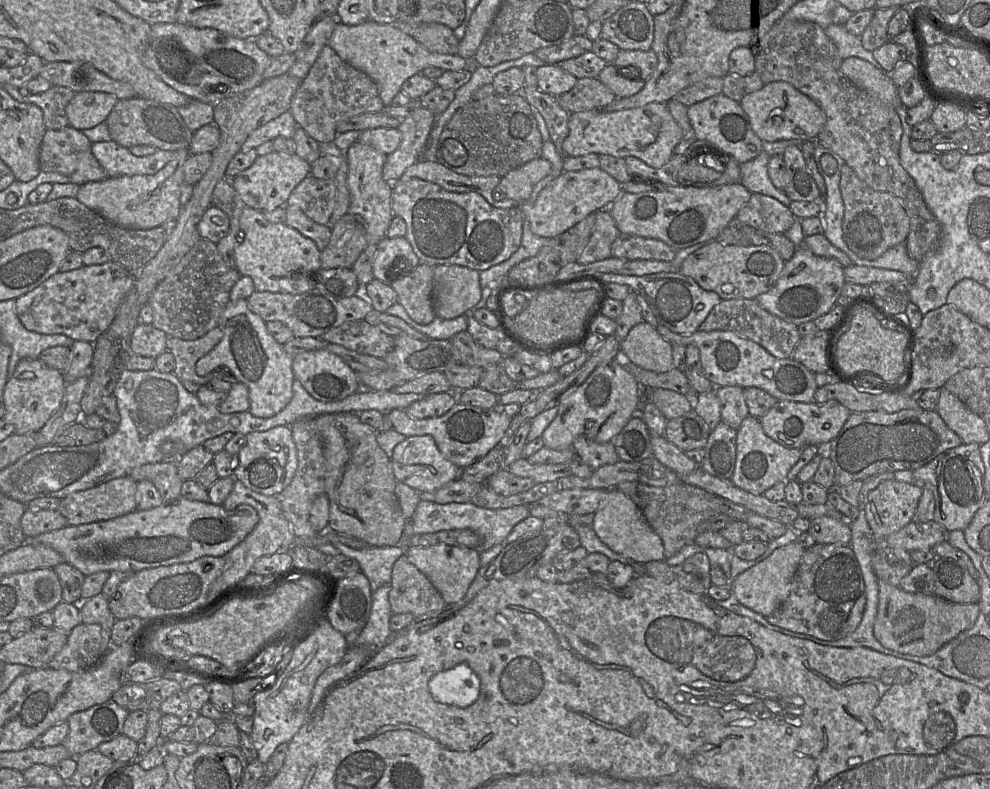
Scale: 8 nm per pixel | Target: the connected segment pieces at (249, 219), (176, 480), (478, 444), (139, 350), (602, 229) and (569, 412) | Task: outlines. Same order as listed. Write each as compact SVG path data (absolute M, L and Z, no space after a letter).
M245 207L239 219L234 258L241 276L249 276L256 291L304 294L314 289L314 274L321 269L321 251L313 240L285 223L271 223L260 210Z
M176 462L144 464L134 468L129 477L136 482L141 480L152 482L164 501L173 501L181 496L183 480L178 474Z
M456 403L440 417L415 419L402 409L394 409L386 415L391 427L405 437L430 435L443 456L460 469L486 456L505 436L512 418L493 409Z
M139 323L134 329L130 349L131 353L156 358L167 350L167 334L152 324Z
M608 209L597 211L589 242L578 256L576 262L588 264L611 257L612 244L620 233Z
M617 359L597 367L584 383L560 397L558 413L542 434L544 446L558 451L572 449L573 442L580 436L597 443L611 442L638 413L642 403L641 388Z

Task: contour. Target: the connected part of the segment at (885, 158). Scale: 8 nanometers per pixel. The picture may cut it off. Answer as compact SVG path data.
M783 18L767 38L752 47L752 54L756 72L764 84L777 81L787 82L810 97L823 109L827 120L817 137L820 145L838 154L859 179L872 189L888 192L900 200L910 219L910 231L905 241L909 257L921 262L927 254L937 250L941 241L940 224L927 207L914 180L900 162L899 150L903 129L896 108L879 100L872 93L857 87L841 73L843 59L825 30L816 23Z

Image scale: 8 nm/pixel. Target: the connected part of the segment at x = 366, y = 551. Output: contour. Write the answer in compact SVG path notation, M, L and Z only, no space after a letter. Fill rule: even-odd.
M335 542L341 554L356 560L361 572L370 583L372 593L383 585L389 585L394 563L406 554L401 546L352 548L341 542Z

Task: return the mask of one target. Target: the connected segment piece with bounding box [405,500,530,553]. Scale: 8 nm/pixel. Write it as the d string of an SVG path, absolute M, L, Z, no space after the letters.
M421 500L410 521L406 521L405 535L436 533L443 530L469 529L480 537L481 543L478 552L481 553L496 544L503 544L514 526L528 516L530 516L530 505L486 509L470 502L438 504Z

